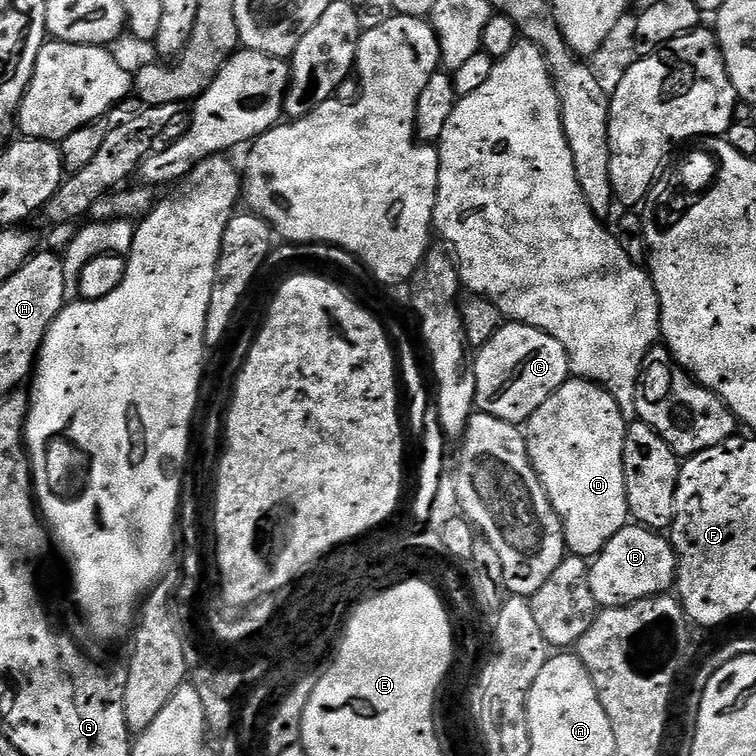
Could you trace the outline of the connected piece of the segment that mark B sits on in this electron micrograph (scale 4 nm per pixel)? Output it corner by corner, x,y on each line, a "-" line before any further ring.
629,522
591,561
588,570
590,594
594,594
600,608
621,608
651,596
662,596
675,585
677,567
676,549
667,535

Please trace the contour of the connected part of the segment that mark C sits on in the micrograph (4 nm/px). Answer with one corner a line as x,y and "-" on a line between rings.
515,322
501,323
500,329
482,346
474,356
474,367
476,370
476,408
479,411
490,414
494,418
502,418
502,422
510,422
517,426
527,425
528,420
570,378
568,366
568,355
558,342
550,334
538,330
529,324
518,324

